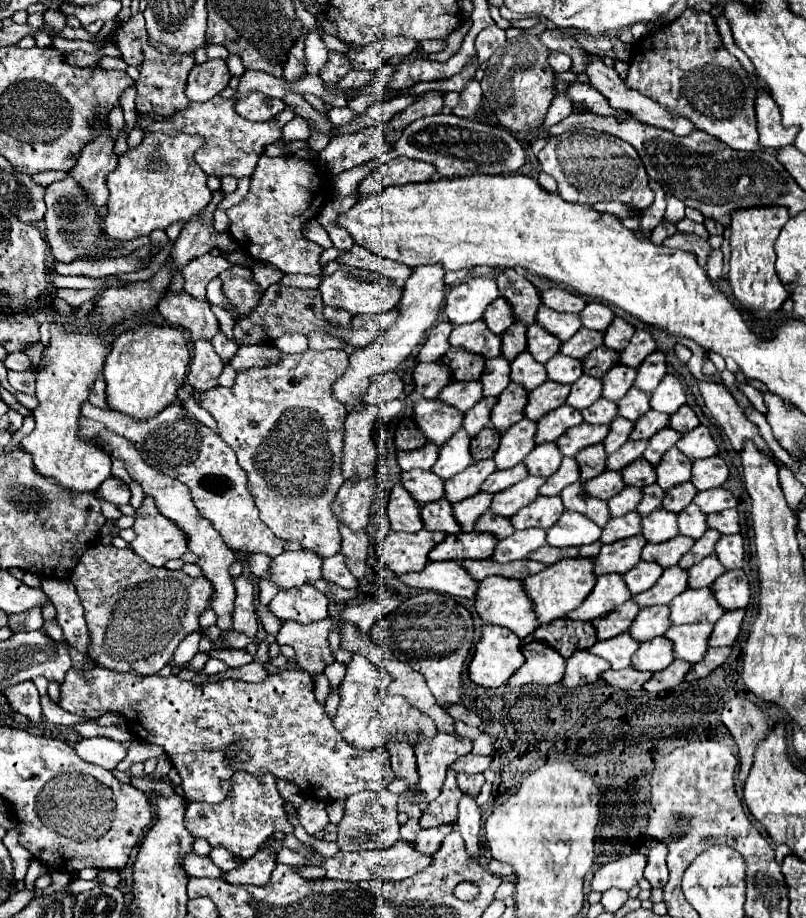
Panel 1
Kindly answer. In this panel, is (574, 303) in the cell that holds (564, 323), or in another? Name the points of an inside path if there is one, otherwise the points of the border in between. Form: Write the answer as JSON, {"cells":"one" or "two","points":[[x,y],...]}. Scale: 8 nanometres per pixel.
{"cells":"two","points":[[541,305],[548,307],[549,309],[551,309],[551,311],[580,315]]}

